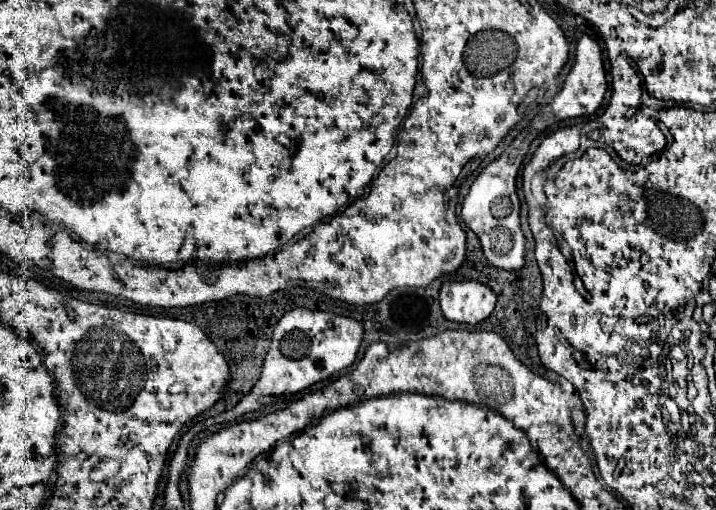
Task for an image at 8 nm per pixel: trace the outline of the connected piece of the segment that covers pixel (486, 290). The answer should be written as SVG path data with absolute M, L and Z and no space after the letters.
M446 281L440 289L442 313L448 321L480 323L496 305L496 293L480 281Z

